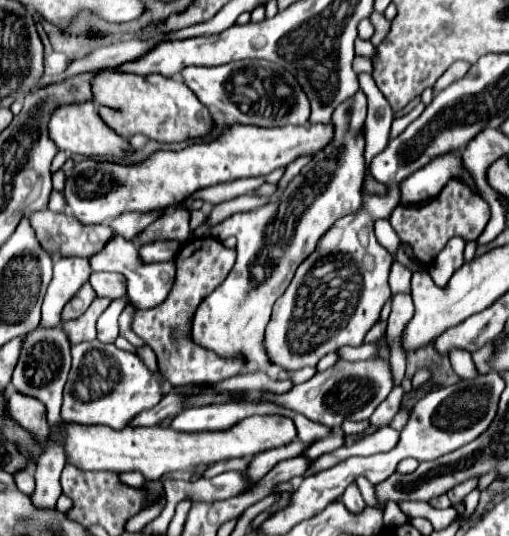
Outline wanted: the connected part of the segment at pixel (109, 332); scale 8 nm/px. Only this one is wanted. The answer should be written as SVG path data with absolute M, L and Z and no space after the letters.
M122 296L110 304L110 308L98 320L98 340L104 344L112 344L118 338L118 316L128 304L128 296Z

